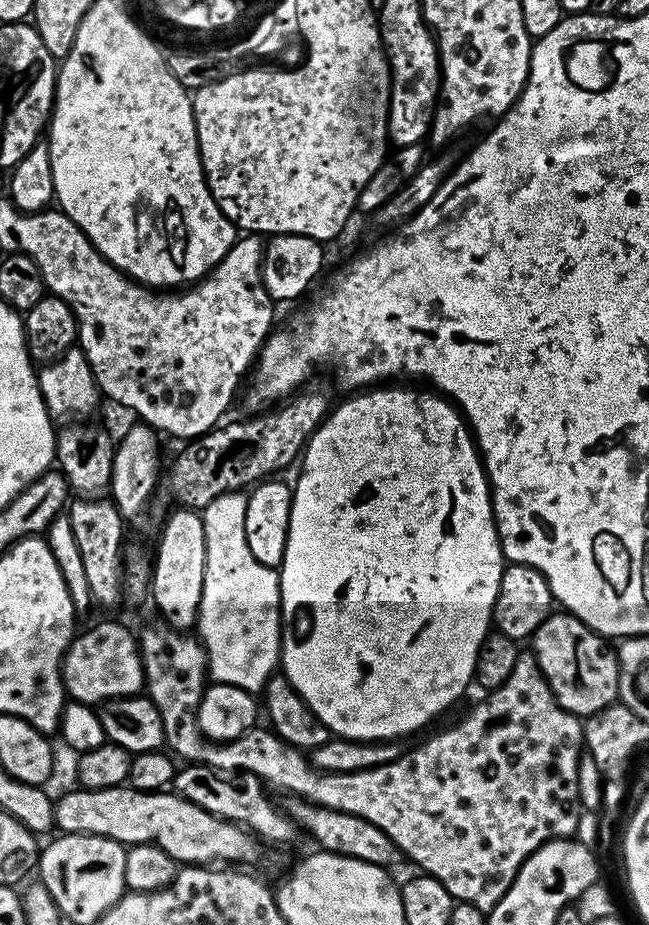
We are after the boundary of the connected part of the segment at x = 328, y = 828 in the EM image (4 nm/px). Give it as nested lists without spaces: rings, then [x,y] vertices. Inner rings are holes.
[[[291,794],[283,797],[283,811],[295,822],[297,829],[309,832],[317,840],[319,847],[326,852],[336,852],[340,856],[352,856],[355,860],[379,864],[381,868],[391,869],[392,864],[402,860],[402,853],[395,842],[378,826],[366,822],[362,817],[349,812],[335,812],[320,804],[309,804],[307,800]]]

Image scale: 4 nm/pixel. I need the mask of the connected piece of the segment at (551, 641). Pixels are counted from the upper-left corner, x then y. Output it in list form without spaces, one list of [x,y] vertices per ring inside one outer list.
[[[567,610],[553,611],[538,626],[538,630],[530,637],[531,651],[536,657],[538,666],[550,686],[550,690],[556,695],[556,701],[568,712],[582,718],[582,692],[588,690],[592,682],[592,668],[586,662],[584,650],[594,642],[595,630],[586,626],[581,620],[573,616]]]

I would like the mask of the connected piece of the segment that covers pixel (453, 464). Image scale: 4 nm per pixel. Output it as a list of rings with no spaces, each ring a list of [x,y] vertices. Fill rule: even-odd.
[[[380,386],[380,387],[377,387],[377,388],[376,388],[376,389],[375,389],[375,390],[364,390],[364,391],[361,391],[361,392],[360,392],[360,393],[359,393],[359,394],[352,394],[352,395],[349,395],[349,396],[352,396],[352,397],[350,397],[350,398],[349,398],[349,400],[344,400],[344,401],[342,401],[342,402],[341,402],[341,404],[340,404],[340,405],[338,405],[338,406],[337,406],[337,408],[336,408],[336,405],[335,405],[335,407],[333,407],[333,408],[332,408],[332,409],[331,409],[331,411],[329,411],[329,413],[328,413],[328,415],[327,415],[327,416],[325,416],[325,417],[324,417],[324,420],[323,420],[323,421],[322,421],[322,423],[320,423],[320,426],[319,426],[319,428],[317,428],[317,429],[316,429],[316,431],[315,431],[315,432],[313,432],[313,433],[312,433],[312,437],[311,437],[311,438],[309,438],[309,440],[308,440],[308,443],[307,443],[307,445],[306,445],[306,447],[305,447],[305,449],[304,449],[304,451],[303,451],[303,453],[302,453],[302,464],[303,464],[303,460],[304,460],[304,469],[302,469],[302,470],[301,470],[301,472],[300,472],[300,477],[298,477],[298,478],[297,478],[297,480],[296,480],[296,482],[295,482],[295,481],[294,481],[294,491],[293,491],[293,493],[292,493],[292,512],[291,512],[291,513],[290,513],[290,514],[289,514],[289,524],[288,524],[288,534],[287,534],[287,540],[286,540],[286,542],[285,542],[285,550],[284,550],[284,558],[283,558],[283,563],[282,563],[282,564],[280,564],[280,566],[279,566],[279,568],[278,568],[278,571],[279,571],[279,574],[280,574],[280,607],[281,607],[281,609],[284,609],[284,610],[286,610],[286,619],[285,619],[285,620],[284,620],[284,621],[283,621],[283,624],[282,624],[282,643],[281,643],[281,646],[280,646],[280,658],[281,658],[281,661],[282,661],[282,674],[283,674],[283,675],[284,675],[284,677],[286,677],[286,678],[287,678],[287,680],[289,680],[289,681],[290,681],[290,683],[291,683],[291,684],[292,684],[292,685],[293,685],[293,686],[294,686],[294,690],[296,690],[296,691],[297,691],[297,692],[298,692],[298,694],[299,694],[299,695],[300,695],[300,696],[301,696],[301,698],[302,698],[302,699],[303,699],[303,700],[304,700],[304,701],[305,701],[305,702],[306,702],[306,706],[310,706],[310,710],[311,710],[311,711],[312,711],[312,713],[314,713],[314,715],[316,715],[316,717],[317,717],[317,718],[319,718],[319,720],[320,720],[320,721],[322,721],[322,723],[324,723],[324,724],[325,724],[325,726],[327,726],[327,728],[328,728],[328,731],[329,731],[329,733],[331,733],[331,735],[332,735],[332,736],[333,736],[333,737],[336,737],[336,738],[343,738],[343,739],[345,739],[345,740],[363,740],[363,741],[365,741],[365,742],[376,742],[376,741],[379,741],[379,740],[380,740],[380,739],[381,739],[381,738],[384,738],[384,737],[388,737],[388,738],[400,738],[400,737],[396,737],[396,736],[400,736],[400,735],[402,735],[402,734],[403,734],[403,732],[412,732],[412,731],[414,731],[414,730],[415,730],[415,728],[420,728],[420,727],[422,727],[422,726],[423,726],[423,724],[424,724],[424,723],[426,723],[426,722],[427,722],[427,720],[428,720],[428,719],[430,719],[430,718],[431,718],[431,716],[432,716],[432,715],[434,715],[434,714],[435,714],[435,712],[436,712],[436,711],[438,711],[438,710],[439,710],[439,708],[448,708],[448,707],[450,707],[450,706],[451,706],[451,704],[452,704],[452,703],[454,703],[454,702],[455,702],[455,700],[456,700],[456,699],[458,699],[458,698],[459,698],[459,696],[460,696],[460,695],[462,695],[462,694],[463,694],[463,692],[464,692],[464,691],[466,691],[466,690],[467,690],[467,688],[468,688],[468,683],[469,683],[469,684],[470,684],[470,685],[471,685],[471,684],[472,684],[472,683],[473,683],[473,680],[474,680],[474,677],[473,677],[473,674],[472,674],[472,671],[473,671],[473,670],[474,670],[474,662],[475,662],[475,661],[476,661],[476,655],[477,655],[477,654],[478,654],[478,650],[479,650],[479,649],[480,649],[480,644],[481,644],[481,643],[482,643],[482,641],[484,641],[484,637],[485,637],[485,636],[487,636],[487,635],[488,635],[488,633],[489,633],[489,631],[490,631],[490,625],[491,625],[491,624],[492,624],[492,607],[493,607],[493,606],[494,606],[494,602],[495,602],[495,601],[496,601],[496,595],[497,595],[497,594],[498,594],[498,586],[499,586],[499,585],[500,585],[500,579],[501,579],[501,578],[502,578],[502,574],[503,574],[503,573],[504,573],[504,569],[505,569],[505,567],[506,567],[506,557],[505,557],[505,554],[504,554],[504,551],[503,551],[503,550],[502,550],[502,549],[501,549],[501,548],[500,548],[500,536],[499,536],[499,534],[498,534],[498,533],[497,533],[497,532],[496,532],[496,520],[495,520],[495,518],[493,518],[493,517],[492,517],[492,490],[491,490],[491,487],[490,487],[490,485],[489,485],[489,482],[488,482],[488,473],[487,473],[487,472],[485,472],[485,470],[484,470],[484,461],[483,461],[483,459],[482,459],[482,457],[481,457],[481,455],[480,455],[480,453],[479,453],[479,451],[478,451],[478,449],[477,449],[477,446],[476,446],[476,442],[475,442],[475,439],[474,439],[474,437],[473,437],[473,435],[472,435],[472,433],[471,433],[471,431],[469,431],[469,429],[468,429],[468,428],[467,428],[467,427],[465,427],[465,424],[466,424],[466,421],[465,421],[465,419],[464,419],[464,417],[463,417],[463,415],[461,415],[461,413],[460,413],[460,412],[459,412],[459,411],[458,411],[458,409],[457,409],[457,407],[456,407],[456,405],[455,405],[455,404],[453,404],[453,403],[452,403],[452,401],[451,401],[451,400],[449,400],[449,399],[447,399],[447,398],[445,398],[445,397],[444,397],[444,396],[443,396],[443,395],[440,395],[440,394],[437,394],[437,393],[436,393],[436,392],[435,392],[435,391],[432,391],[432,390],[427,390],[427,391],[428,391],[428,392],[411,392],[411,390],[410,390],[410,389],[408,389],[408,388],[384,388],[384,387],[388,387],[388,386]]]

